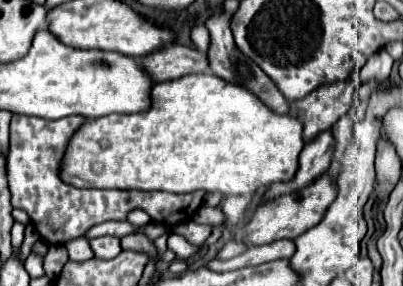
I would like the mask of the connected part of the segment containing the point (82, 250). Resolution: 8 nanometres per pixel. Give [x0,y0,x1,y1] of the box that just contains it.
[63,237,93,261]

